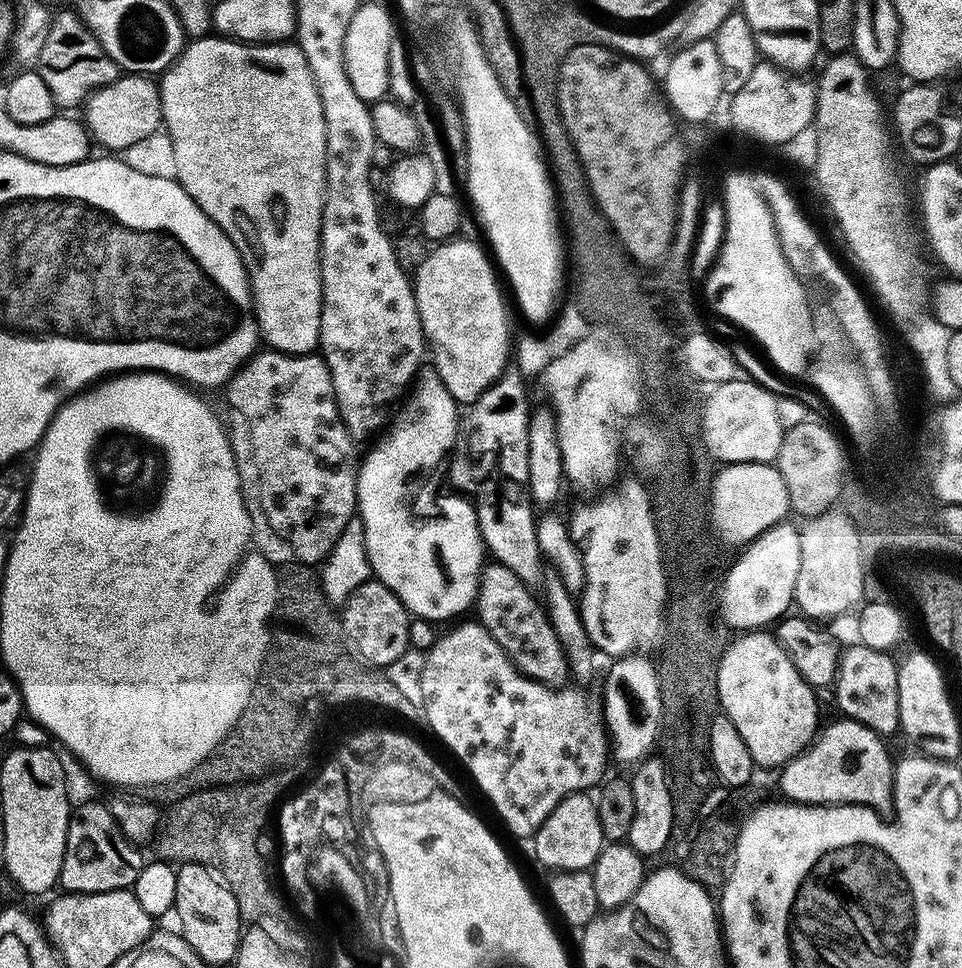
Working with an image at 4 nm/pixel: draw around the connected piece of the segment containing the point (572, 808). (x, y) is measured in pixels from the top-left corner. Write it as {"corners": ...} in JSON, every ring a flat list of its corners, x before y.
{"corners":[[575,792,562,798,562,802,554,806,550,818,542,822,531,844,537,862,545,864,548,870,582,872,591,869,606,845,597,801,588,792]]}

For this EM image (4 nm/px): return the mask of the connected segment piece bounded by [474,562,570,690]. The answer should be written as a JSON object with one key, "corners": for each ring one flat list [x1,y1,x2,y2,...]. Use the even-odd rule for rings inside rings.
{"corners":[[497,562,485,563,480,577,480,590,476,597,474,612,477,612,479,623,498,642,502,651,511,658,512,663,524,673,525,676,536,680,540,684,546,684,549,688,556,690,567,685,570,680,570,665,568,656,562,650,562,646,556,637,554,626,548,620,545,605,534,597,533,589,525,585,513,570]]}

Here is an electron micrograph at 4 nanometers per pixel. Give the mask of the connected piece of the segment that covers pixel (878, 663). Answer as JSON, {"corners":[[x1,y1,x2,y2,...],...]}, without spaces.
{"corners":[[862,642,846,647,839,653,838,670,836,673,834,691,836,690,836,702,841,712,847,719,856,720,879,735,887,736,892,732,897,733,900,726,900,711,898,710,898,672,897,661,892,660,888,652,874,650]]}

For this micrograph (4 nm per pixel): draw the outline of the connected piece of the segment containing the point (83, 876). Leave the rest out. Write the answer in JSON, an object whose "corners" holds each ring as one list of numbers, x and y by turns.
{"corners":[[98,803,76,806,68,823,66,854,62,858,62,870,58,881,59,887,65,893,94,894,123,888,131,889,140,873,141,849,123,836,107,803]]}

